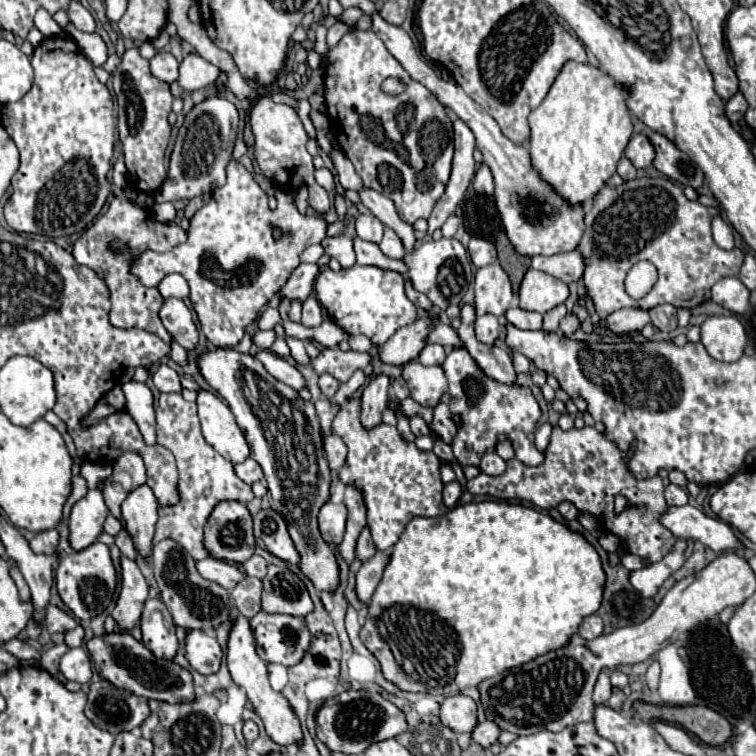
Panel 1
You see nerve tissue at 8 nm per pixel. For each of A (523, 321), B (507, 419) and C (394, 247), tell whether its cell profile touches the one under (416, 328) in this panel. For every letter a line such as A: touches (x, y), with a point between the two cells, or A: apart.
A: apart
B: apart
C: apart

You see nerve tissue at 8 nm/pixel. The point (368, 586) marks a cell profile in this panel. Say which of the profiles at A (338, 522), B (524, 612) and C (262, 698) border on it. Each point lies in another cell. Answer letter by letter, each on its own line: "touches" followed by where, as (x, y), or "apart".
A: apart
B: touches (381, 576)
C: apart

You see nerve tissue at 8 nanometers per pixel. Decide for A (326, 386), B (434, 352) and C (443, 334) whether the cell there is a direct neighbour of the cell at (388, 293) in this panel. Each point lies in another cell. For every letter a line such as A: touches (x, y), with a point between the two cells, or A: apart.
A: apart
B: apart
C: apart

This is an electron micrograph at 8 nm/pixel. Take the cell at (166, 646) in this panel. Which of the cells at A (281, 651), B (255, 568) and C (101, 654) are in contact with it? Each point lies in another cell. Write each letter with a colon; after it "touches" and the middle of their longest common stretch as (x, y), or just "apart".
A: apart
B: apart
C: touches (154, 654)

